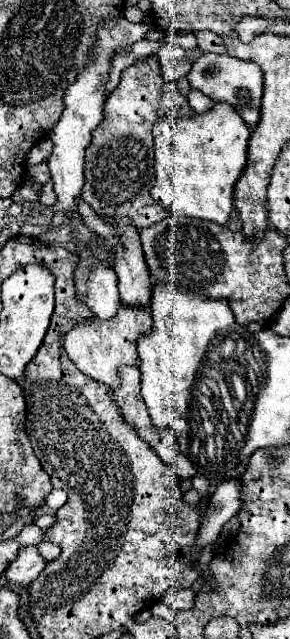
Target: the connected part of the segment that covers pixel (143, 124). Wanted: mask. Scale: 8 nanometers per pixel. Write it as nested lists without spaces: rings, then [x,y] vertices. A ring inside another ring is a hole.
[[[150,58],[148,62],[138,62],[128,66],[122,72],[122,80],[118,88],[108,96],[106,108],[104,108],[104,120],[98,124],[98,128],[92,132],[92,142],[86,148],[86,170],[84,170],[84,190],[82,198],[90,204],[90,208],[96,212],[98,218],[128,218],[136,228],[146,228],[156,224],[166,216],[166,210],[158,206],[150,190],[154,186],[154,136],[152,128],[160,116],[196,116],[196,112],[188,106],[188,100],[176,90],[172,82],[168,82],[160,70],[158,58]]]

